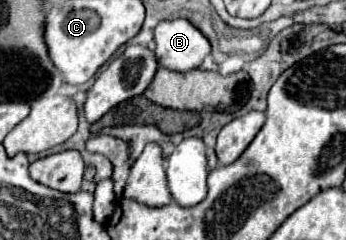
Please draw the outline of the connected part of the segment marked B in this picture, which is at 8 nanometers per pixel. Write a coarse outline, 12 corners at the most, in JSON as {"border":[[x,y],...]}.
{"border":[[186,18],[160,22],[160,66],[200,68],[210,40]]}

